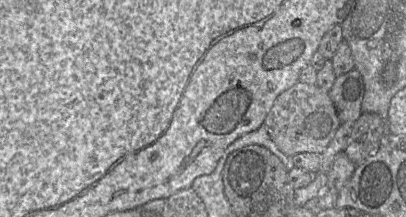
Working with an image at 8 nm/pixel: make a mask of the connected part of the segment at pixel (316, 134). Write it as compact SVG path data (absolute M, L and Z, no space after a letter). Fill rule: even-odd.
M298 81L275 99L263 122L272 141L286 155L322 154L333 139L341 122L328 94L316 84Z

